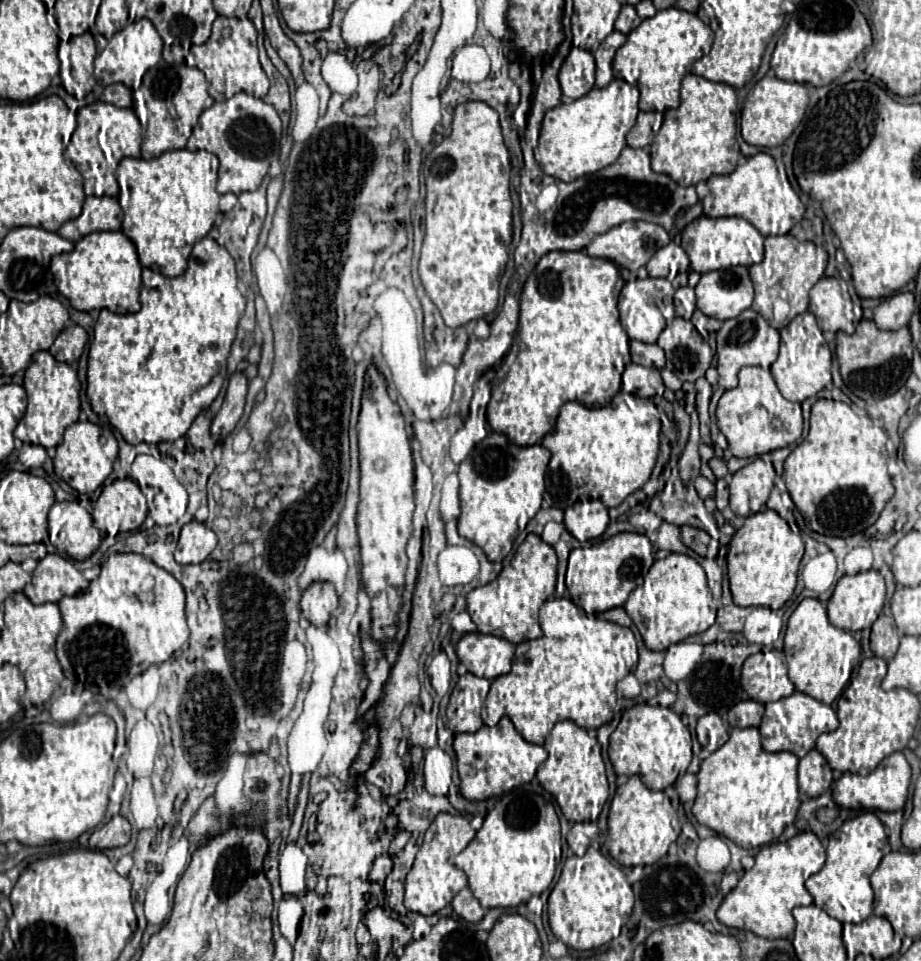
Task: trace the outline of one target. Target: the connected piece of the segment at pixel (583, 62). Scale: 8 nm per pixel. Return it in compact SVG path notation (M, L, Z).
M572 48L560 70L562 94L576 100L594 88L594 56L586 50Z

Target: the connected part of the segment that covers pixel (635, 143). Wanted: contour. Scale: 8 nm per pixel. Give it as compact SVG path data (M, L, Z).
M644 112L638 113L638 122L626 136L630 148L646 148L652 144L653 138L662 126L664 114L661 112Z

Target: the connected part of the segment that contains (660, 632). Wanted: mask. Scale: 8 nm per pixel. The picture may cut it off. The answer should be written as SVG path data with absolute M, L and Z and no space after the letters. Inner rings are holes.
M670 554L664 560L656 560L642 586L632 590L624 608L650 650L666 650L668 644L708 630L716 622L717 614L702 566L684 554Z

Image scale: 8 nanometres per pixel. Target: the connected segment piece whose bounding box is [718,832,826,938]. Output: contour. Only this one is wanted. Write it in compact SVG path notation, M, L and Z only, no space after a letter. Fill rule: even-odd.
M800 832L788 842L764 846L756 856L756 864L744 872L738 886L720 904L718 920L728 928L750 930L762 938L788 938L794 930L792 908L812 904L804 882L808 876L816 874L824 862L824 846L812 832Z

